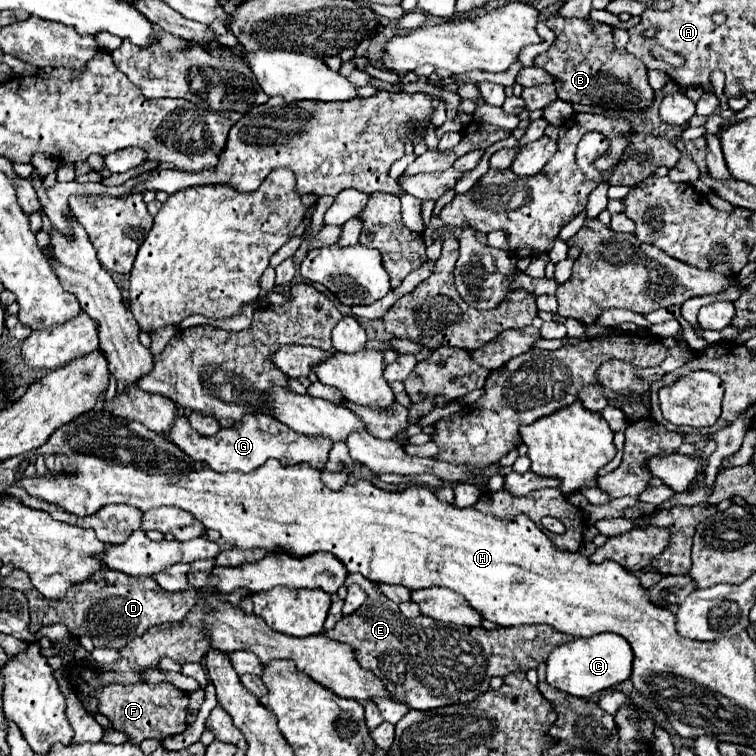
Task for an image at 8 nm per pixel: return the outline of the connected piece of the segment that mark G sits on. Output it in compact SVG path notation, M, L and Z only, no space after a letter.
M176 414L170 430L166 432L166 438L174 442L192 460L206 462L214 472L228 472L228 470L252 472L270 458L276 458L282 464L304 464L306 462L312 468L320 470L328 462L333 446L333 442L324 436L318 436L318 438L302 436L298 432L292 432L286 424L280 424L278 420L272 420L270 416L260 416L260 414L246 414L242 422L230 428L220 428L214 436L198 434L190 426L186 416Z

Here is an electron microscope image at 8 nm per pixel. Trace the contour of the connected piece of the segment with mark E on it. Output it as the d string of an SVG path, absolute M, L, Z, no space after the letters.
M348 574L346 586L356 584L368 592L368 600L364 608L356 610L350 616L344 616L342 620L336 622L332 630L326 630L324 634L332 640L344 642L354 650L354 656L358 664L378 676L384 684L384 688L390 692L390 698L396 702L406 704L412 710L432 710L436 706L448 706L448 704L460 704L460 702L472 702L476 696L484 694L490 686L490 678L494 676L508 676L514 670L528 672L532 666L538 666L546 662L548 654L570 642L572 636L556 632L554 628L548 626L516 626L516 628L494 628L494 630L484 630L484 628L470 628L470 626L456 626L456 624L444 624L438 620L432 620L432 630L426 628L412 628L410 620L404 620L400 616L398 604L388 600L376 586L374 582L366 580L364 576Z

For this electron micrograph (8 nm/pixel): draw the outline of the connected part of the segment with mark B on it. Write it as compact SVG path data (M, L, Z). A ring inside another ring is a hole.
M552 14L546 26L556 34L554 44L534 58L534 66L556 78L556 94L560 100L582 106L604 106L610 110L642 112L650 108L654 90L648 84L646 66L626 50L614 46L612 28L580 18L564 18Z

